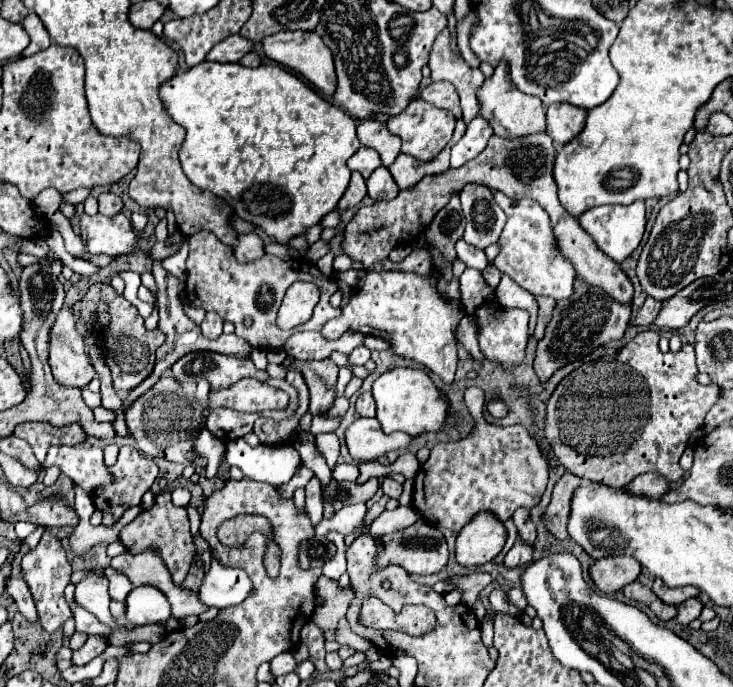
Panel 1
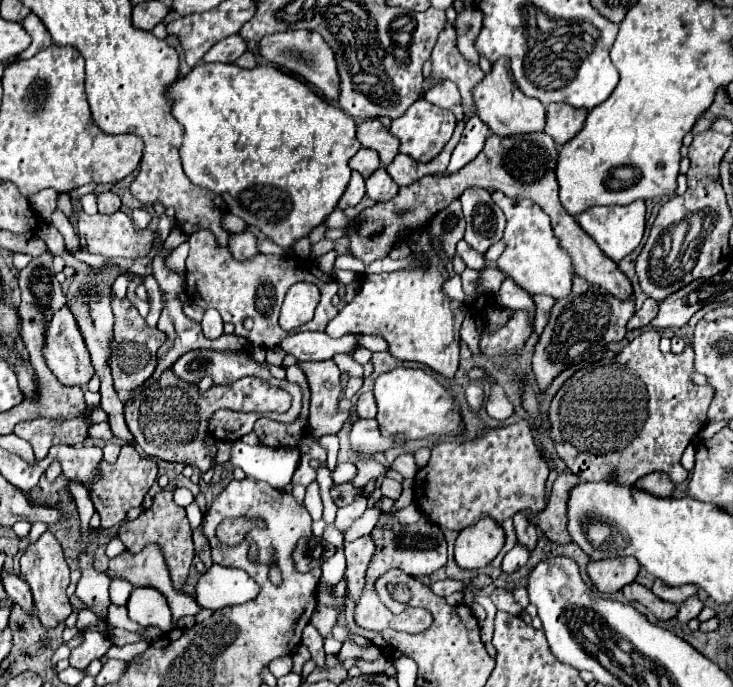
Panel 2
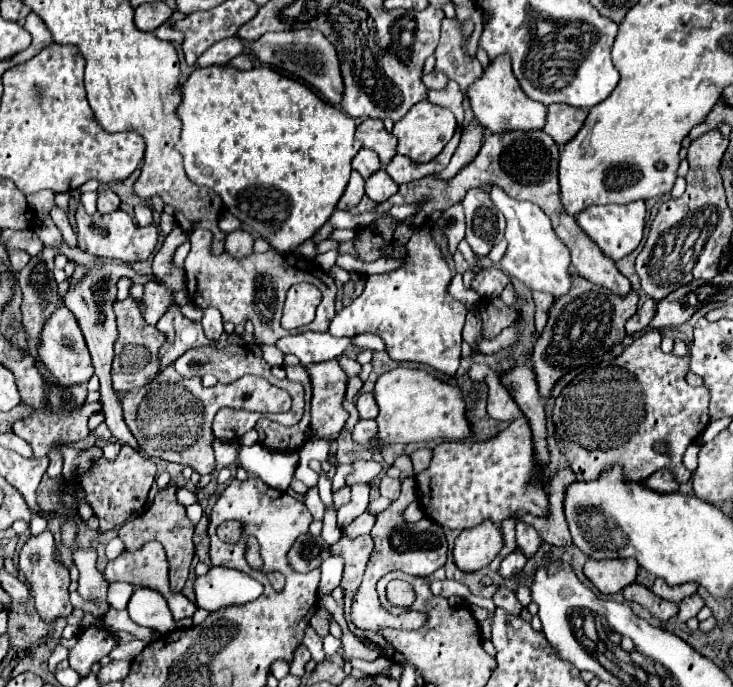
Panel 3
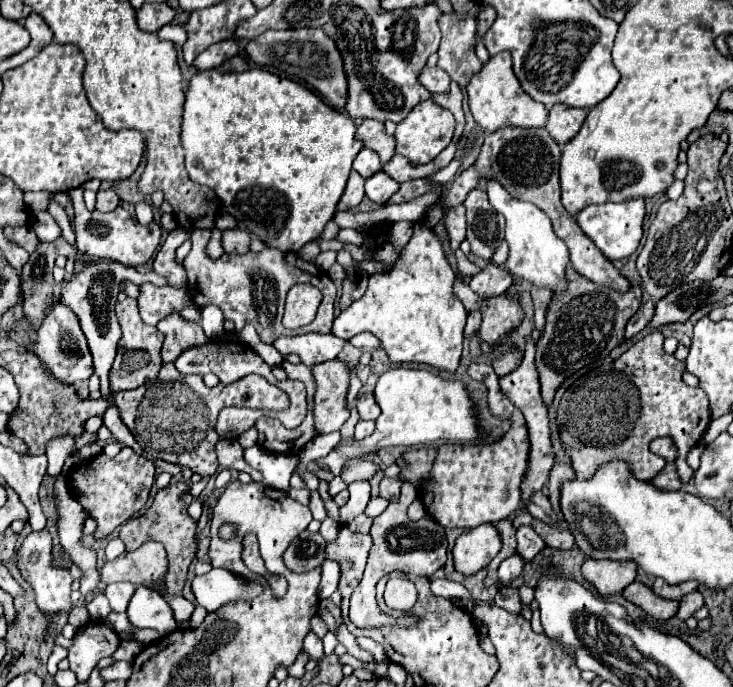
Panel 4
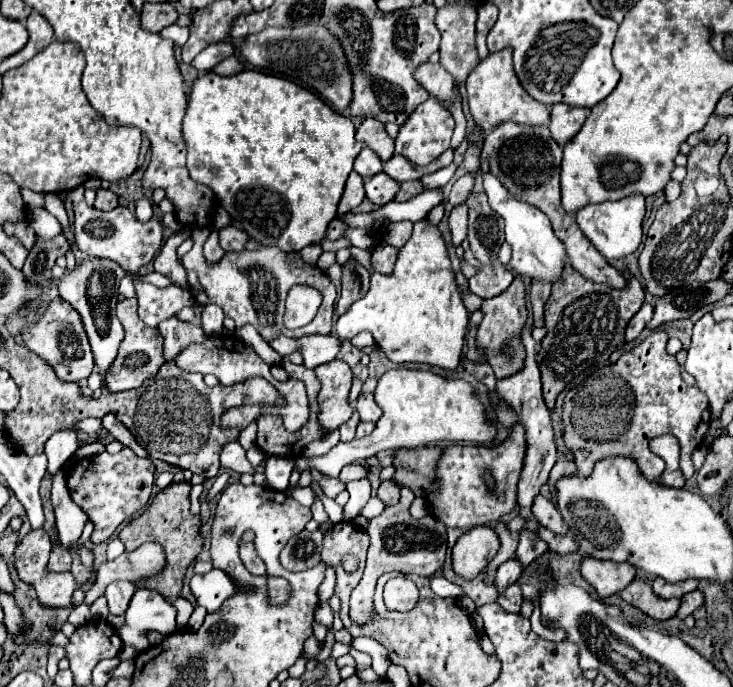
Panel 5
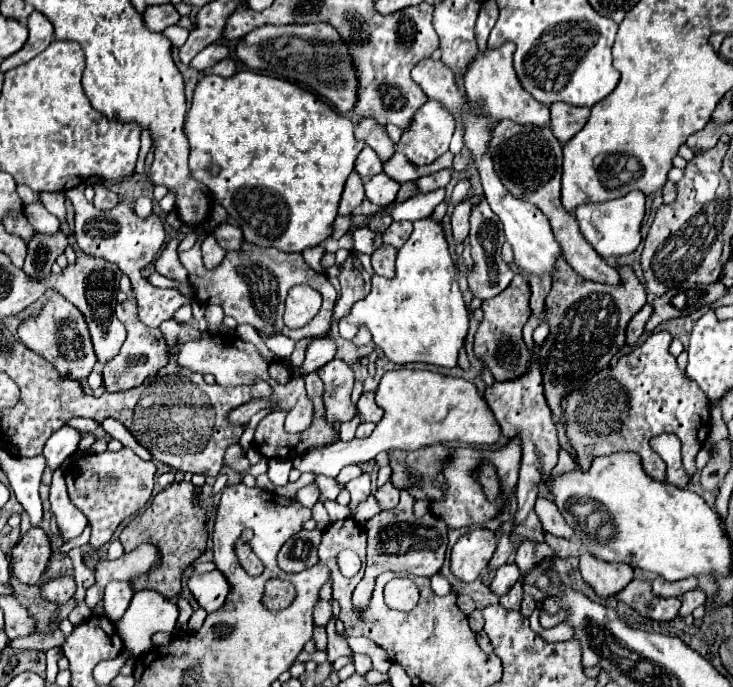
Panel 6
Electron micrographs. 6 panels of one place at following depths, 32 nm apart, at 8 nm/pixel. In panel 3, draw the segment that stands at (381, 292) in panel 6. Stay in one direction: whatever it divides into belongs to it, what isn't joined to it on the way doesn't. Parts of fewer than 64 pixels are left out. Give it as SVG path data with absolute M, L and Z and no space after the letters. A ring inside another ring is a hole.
M418 226L406 244L404 264L388 274L368 276L362 296L336 314L328 332L332 336L348 338L372 332L384 340L392 360L422 362L440 372L454 374L460 364L462 328L468 310L448 294L452 276L454 274L434 242L430 228Z

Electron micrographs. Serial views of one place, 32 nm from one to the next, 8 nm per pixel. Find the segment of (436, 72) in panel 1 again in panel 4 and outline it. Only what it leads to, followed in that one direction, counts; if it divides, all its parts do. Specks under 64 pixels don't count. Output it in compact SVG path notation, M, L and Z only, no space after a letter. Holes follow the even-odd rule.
M442 12L440 14L440 30L442 38L438 48L438 66L444 68L454 82L464 88L472 74L476 74L482 62L474 52L474 34L476 34L476 18L472 14Z

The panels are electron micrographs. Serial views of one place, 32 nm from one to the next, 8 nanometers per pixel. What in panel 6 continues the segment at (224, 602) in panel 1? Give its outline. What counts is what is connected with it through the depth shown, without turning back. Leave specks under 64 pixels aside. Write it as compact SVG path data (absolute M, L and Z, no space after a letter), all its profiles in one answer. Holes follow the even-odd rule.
M192 570L188 576L188 588L200 604L200 608L204 608L208 614L216 612L230 592L228 580L218 570L208 574L198 574Z

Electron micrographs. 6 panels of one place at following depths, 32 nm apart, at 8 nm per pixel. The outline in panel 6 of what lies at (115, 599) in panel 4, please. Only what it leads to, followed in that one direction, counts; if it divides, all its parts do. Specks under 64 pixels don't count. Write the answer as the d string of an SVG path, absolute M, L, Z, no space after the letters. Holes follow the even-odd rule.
M112 582L104 592L104 612L112 622L118 622L132 600L132 588L128 582Z

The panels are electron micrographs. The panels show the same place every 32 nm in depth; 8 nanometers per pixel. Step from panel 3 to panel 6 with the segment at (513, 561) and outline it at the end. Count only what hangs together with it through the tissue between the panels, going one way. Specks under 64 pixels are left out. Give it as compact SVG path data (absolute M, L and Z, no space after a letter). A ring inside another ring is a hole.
M504 564L496 570L496 576L490 584L490 590L500 598L504 594L508 594L508 590L516 584L520 572L518 572L518 566L516 564Z

